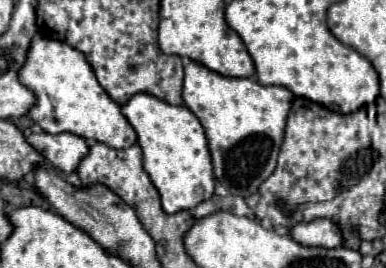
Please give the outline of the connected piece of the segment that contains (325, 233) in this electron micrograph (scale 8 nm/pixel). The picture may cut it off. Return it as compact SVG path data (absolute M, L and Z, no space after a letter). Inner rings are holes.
M317 218L313 222L299 222L297 226L291 228L289 236L303 246L337 248L343 244L339 226L335 222L329 222L327 218Z

